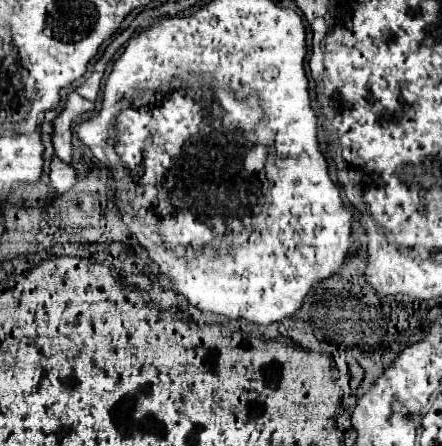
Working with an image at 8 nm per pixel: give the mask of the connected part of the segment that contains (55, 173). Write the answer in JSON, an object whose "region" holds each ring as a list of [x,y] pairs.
{"region":[[[53,158],[51,170],[49,170],[49,180],[51,180],[51,196],[47,196],[47,200],[45,200],[47,204],[51,202],[53,196],[59,196],[59,194],[67,192],[75,184],[77,174],[69,164],[61,162],[59,158]]]}

